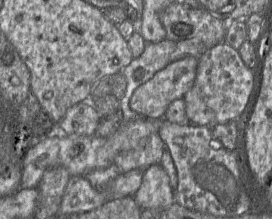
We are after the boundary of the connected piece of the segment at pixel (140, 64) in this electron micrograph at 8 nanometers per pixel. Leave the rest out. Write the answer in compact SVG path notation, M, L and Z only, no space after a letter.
M164 39L158 43L146 41L144 52L125 67L120 73L127 81L127 88L124 96L119 100L124 122L144 117L130 107L130 100L135 90L149 81L153 76L164 69L171 62L171 54L176 48L175 41Z

